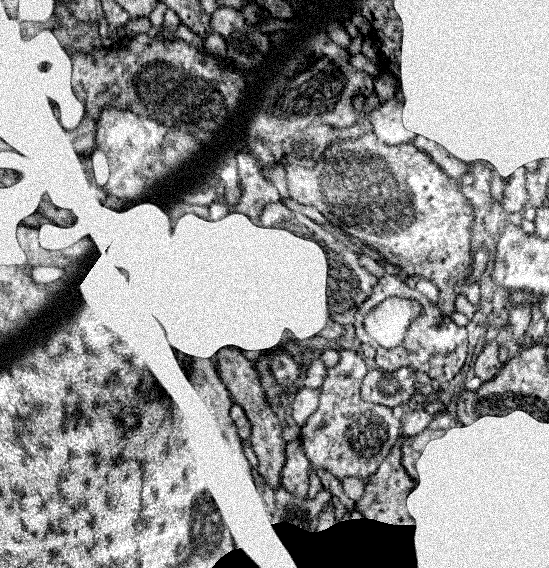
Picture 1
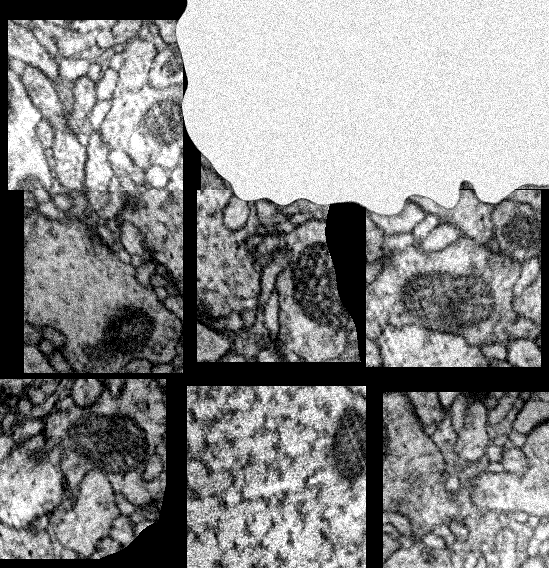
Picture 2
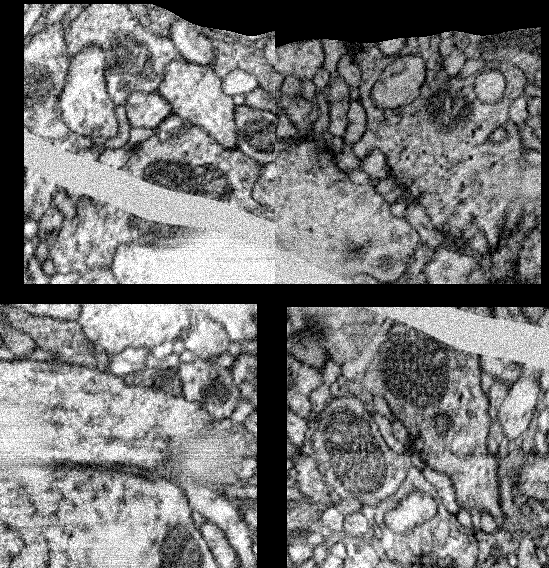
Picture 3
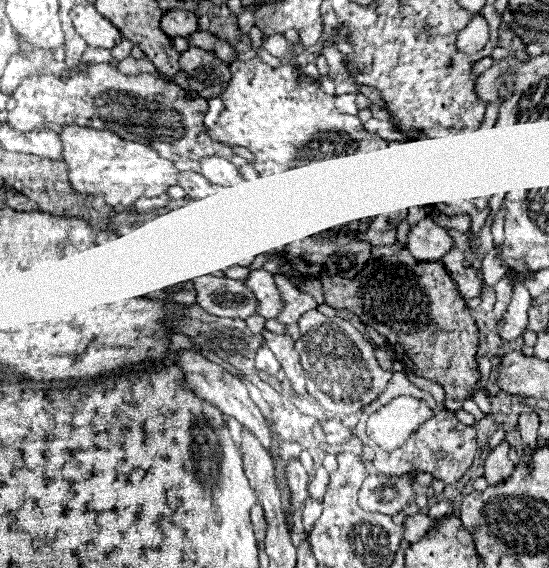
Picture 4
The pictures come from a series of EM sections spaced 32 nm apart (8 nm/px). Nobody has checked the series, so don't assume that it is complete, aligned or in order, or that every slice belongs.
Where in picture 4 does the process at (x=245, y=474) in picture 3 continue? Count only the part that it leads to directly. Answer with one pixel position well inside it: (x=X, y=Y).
(x=266, y=362)

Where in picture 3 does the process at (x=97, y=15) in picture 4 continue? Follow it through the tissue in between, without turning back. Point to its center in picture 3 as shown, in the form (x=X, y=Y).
(x=146, y=110)

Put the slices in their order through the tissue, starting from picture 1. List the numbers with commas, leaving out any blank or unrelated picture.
1, 4, 2, 3

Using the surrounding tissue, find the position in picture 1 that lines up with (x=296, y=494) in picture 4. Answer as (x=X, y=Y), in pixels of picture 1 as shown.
(x=284, y=390)

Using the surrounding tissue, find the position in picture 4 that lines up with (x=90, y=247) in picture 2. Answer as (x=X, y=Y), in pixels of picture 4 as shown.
(x=296, y=86)

